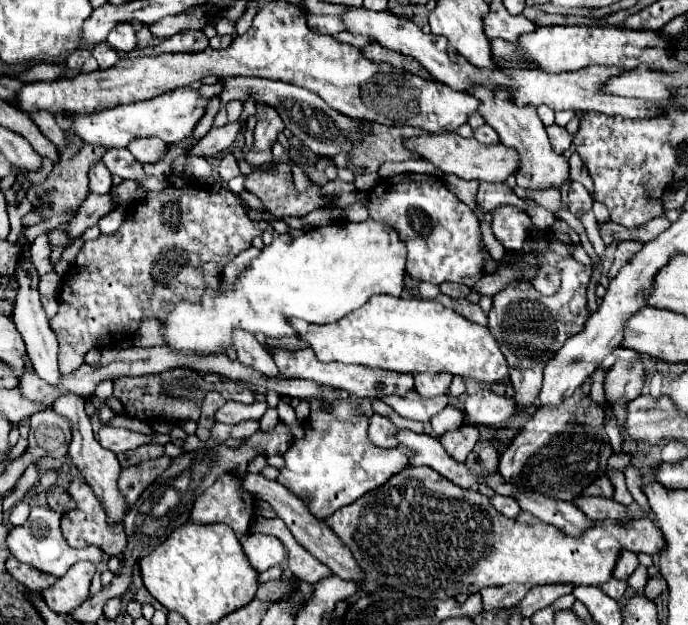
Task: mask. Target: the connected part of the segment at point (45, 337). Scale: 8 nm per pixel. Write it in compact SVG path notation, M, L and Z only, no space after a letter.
M29 245L23 247L21 251L21 263L17 265L17 271L15 271L15 277L19 281L19 293L17 293L17 299L15 299L15 311L13 311L13 321L17 325L17 331L21 333L21 337L25 339L27 343L27 351L29 351L29 359L33 363L33 369L35 373L47 381L49 385L57 385L61 383L63 375L59 371L59 363L57 363L57 337L49 325L49 319L41 307L41 301L39 301L39 293L37 293L37 281L39 281L39 275L37 271L33 269L33 265L27 261L29 259Z

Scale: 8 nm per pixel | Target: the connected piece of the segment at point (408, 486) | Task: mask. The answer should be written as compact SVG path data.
M405 467L393 475L387 483L369 491L351 505L341 507L335 515L325 519L337 537L349 545L353 557L365 573L361 583L363 593L373 593L383 587L391 587L409 597L419 599L449 599L459 593L473 595L483 587L507 585L507 583L571 583L571 585L603 585L611 579L615 559L623 549L635 553L653 555L663 549L663 535L649 517L629 519L613 523L609 519L597 521L591 531L581 537L569 537L553 525L535 519L535 515L521 511L517 519L507 519L493 509L491 501L475 489L463 489L449 483L437 471L429 467Z

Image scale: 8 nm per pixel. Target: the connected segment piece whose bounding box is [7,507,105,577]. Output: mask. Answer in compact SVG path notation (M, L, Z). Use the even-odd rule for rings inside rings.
M31 507L31 513L29 513L29 519L21 525L21 527L13 527L11 533L9 533L9 539L7 539L7 547L11 551L13 557L17 557L19 561L23 563L29 563L33 565L35 569L43 571L43 573L51 573L55 577L61 577L65 575L65 571L75 565L77 561L89 561L97 567L101 567L105 563L105 553L95 547L95 545L89 545L89 547L83 547L83 549L75 549L75 547L69 547L69 543L65 541L65 537L61 535L61 529L59 529L59 519L61 515L51 511L51 509L45 509L45 507Z

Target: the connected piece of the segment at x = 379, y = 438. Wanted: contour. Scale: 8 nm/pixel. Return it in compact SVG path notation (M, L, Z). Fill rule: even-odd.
M373 415L373 419L369 421L369 439L371 439L371 443L375 443L383 449L391 449L391 447L399 445L395 439L395 431L397 431L397 427L387 417Z

